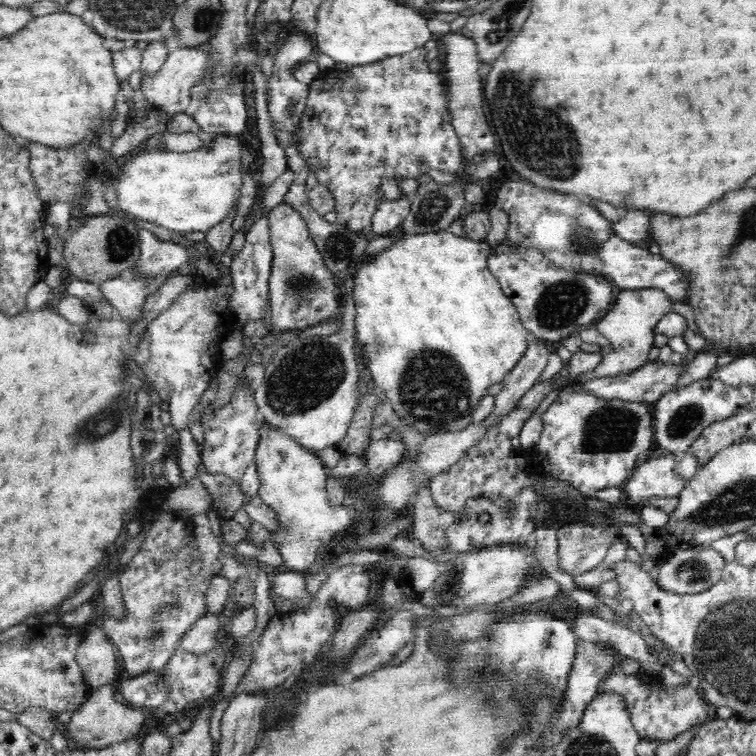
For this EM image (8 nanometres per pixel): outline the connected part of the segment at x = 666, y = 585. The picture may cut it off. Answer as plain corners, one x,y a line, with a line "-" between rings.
714,548
680,550
668,554
668,558
656,568
656,582
664,592
670,592
674,596
696,596
716,586
724,576
724,568
726,560

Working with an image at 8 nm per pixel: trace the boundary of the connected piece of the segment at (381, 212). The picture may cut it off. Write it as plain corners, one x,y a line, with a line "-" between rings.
402,194
400,200
386,200
374,216
374,236
388,236
398,232
404,218
408,218
412,202

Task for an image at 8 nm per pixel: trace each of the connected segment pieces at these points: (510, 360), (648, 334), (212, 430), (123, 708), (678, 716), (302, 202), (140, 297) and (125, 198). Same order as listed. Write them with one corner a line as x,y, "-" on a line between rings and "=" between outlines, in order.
442,230
442,232
402,238
400,242
396,242
392,246
392,250
380,252
372,262
364,264
358,270
358,274
354,276
354,300
356,300
356,310
358,310
358,314
354,318
356,340
360,342
362,350
368,356
368,368
372,370
372,380
386,394
386,398
390,400
394,410
400,414
404,424
410,424
414,430
426,434
426,438
430,438
434,434
462,432
470,424
474,424
474,412
478,410
482,398
488,396
488,388
492,384
504,382
514,372
514,368
520,364
520,358
528,352
530,332
522,324
522,318
520,318
520,312
518,312
516,304
504,294
500,280
490,272
490,268
488,268
490,254
492,254
492,248
488,246
486,240
484,242
474,242
468,236
460,238
460,236
454,236
446,230
=
642,288
642,290
626,290
626,292
620,290
612,310
598,322
598,332
610,342
610,348
604,350
604,358
596,368
596,376
612,378
612,376
638,372
648,362
648,356
656,346
654,326
668,312
672,312
672,300
660,288
=
244,376
236,390
236,396
230,400
230,404
226,404
226,408
222,408
218,414
214,414
212,412
214,404
210,404
202,414
202,428
206,432
206,438
204,438
206,444
202,450
204,468
208,470
208,474
222,474
222,476
230,478
240,488
242,488
244,474
246,474
248,466
252,464
252,460
256,458
256,450
260,446
260,420
256,418
260,408
258,408
254,394
256,392
248,390
246,376
=
106,684
104,688
92,690
88,698
78,706
74,714
70,714
62,726
66,728
70,736
70,744
74,746
88,746
88,748
108,748
112,744
120,744
124,740
132,740
136,734
140,734
142,726
148,720
148,712
140,712
126,702
120,700
118,696
118,684
=
616,664
606,678
598,684
598,694
618,694
622,696
632,726
640,734
642,740
656,740
656,742
670,742
676,740
680,734
686,734
690,730
700,728
706,718
708,718
708,704
706,698
702,696
702,690
694,684
680,684
680,686
666,686
662,676
658,674
648,674
648,676
638,676
630,674
624,676
622,666
=
294,146
286,150
286,156
288,156
288,170
292,170
292,172
296,174
296,180
292,182
292,186
290,186
290,190
288,190
286,198
284,198
284,204
290,204
296,212
302,214
302,220
304,220
306,226
308,226
310,238
316,242
316,248
318,248
318,252
320,252
320,256
322,256
322,260
324,260
324,266
326,266
330,272
340,274
340,272
344,272
348,266
358,264
358,260
360,260
360,258
366,254
366,250
368,250
368,242
366,242
364,238
360,238
356,232
348,230
346,226
340,226
338,222
336,222
336,224
330,224
330,222
324,220
324,216
322,216
322,214
310,204
310,200
308,200
308,190
306,190
308,168
306,168
306,164
304,164
304,158
296,152
=
130,274
100,284
100,290
114,306
114,310
124,316
124,320
140,316
140,308
148,296
144,284
140,280
132,280
=
222,134
212,140
208,150
172,152
154,148
146,154
136,154
132,160
122,162
120,174
112,178
118,206
126,214
174,232
208,234
228,216
238,196
242,196
240,160
238,136

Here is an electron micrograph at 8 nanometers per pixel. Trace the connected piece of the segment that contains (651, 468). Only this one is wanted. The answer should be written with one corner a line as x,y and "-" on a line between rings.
658,454
644,458
628,484
624,486
628,492
626,502
636,508
642,508
642,502
648,498
676,498
684,492
690,480
676,476
676,464
680,464
680,456
676,454

